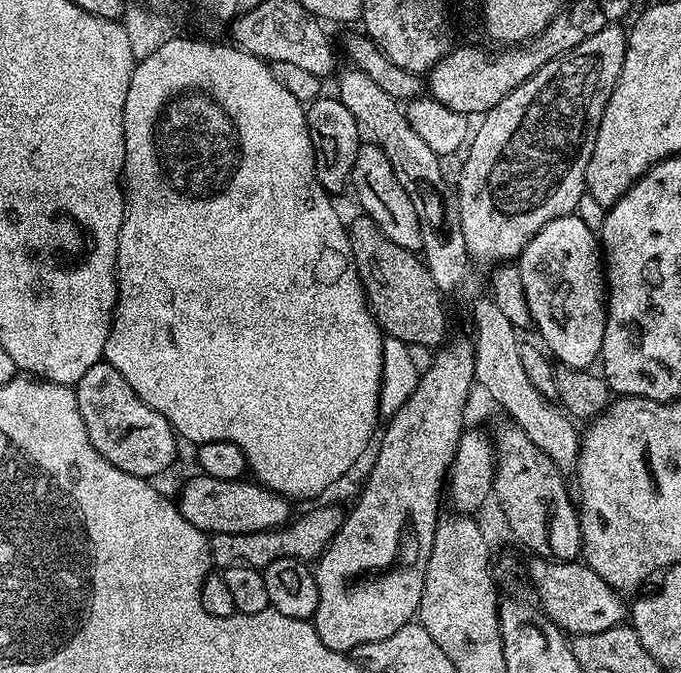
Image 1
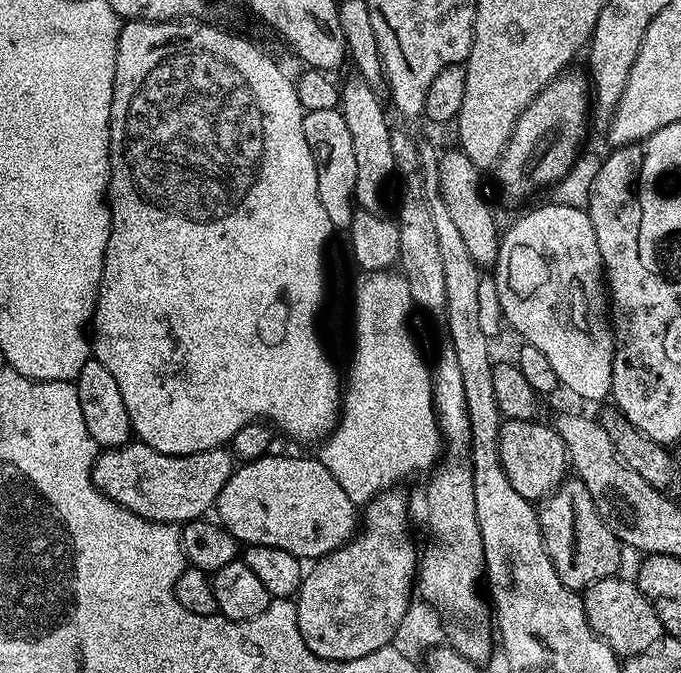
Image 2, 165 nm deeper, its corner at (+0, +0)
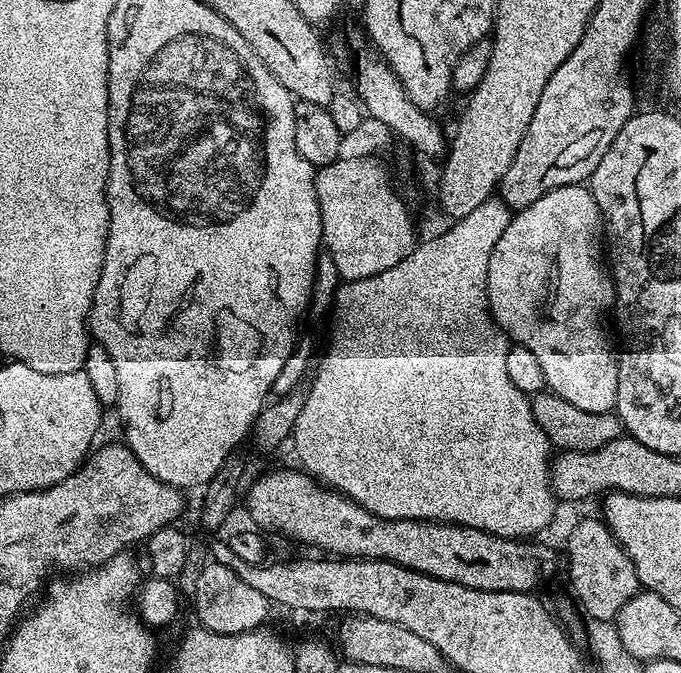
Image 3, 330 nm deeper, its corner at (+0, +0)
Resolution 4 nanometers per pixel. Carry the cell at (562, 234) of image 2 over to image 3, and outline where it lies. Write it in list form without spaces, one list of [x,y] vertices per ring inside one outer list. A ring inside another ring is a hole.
[[[584,184],[562,186],[558,190],[550,190],[538,202],[519,209],[506,226],[502,238],[498,238],[498,246],[494,246],[494,254],[490,258],[488,267],[488,307],[492,309],[492,316],[501,330],[508,335],[509,341],[521,344],[530,354],[535,354],[542,366],[542,374],[546,374],[546,385],[552,392],[559,395],[566,402],[578,406],[581,410],[594,412],[612,412],[616,406],[618,394],[618,356],[612,352],[610,332],[610,313],[616,302],[616,288],[612,284],[612,273],[606,263],[606,248],[602,243],[602,217],[598,206],[594,202],[591,191]]]

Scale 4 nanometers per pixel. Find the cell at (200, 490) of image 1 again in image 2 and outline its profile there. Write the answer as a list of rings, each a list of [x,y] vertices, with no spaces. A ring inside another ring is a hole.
[[[276,455],[241,463],[222,486],[215,515],[241,545],[278,546],[302,562],[315,562],[356,535],[358,506],[318,458]]]

